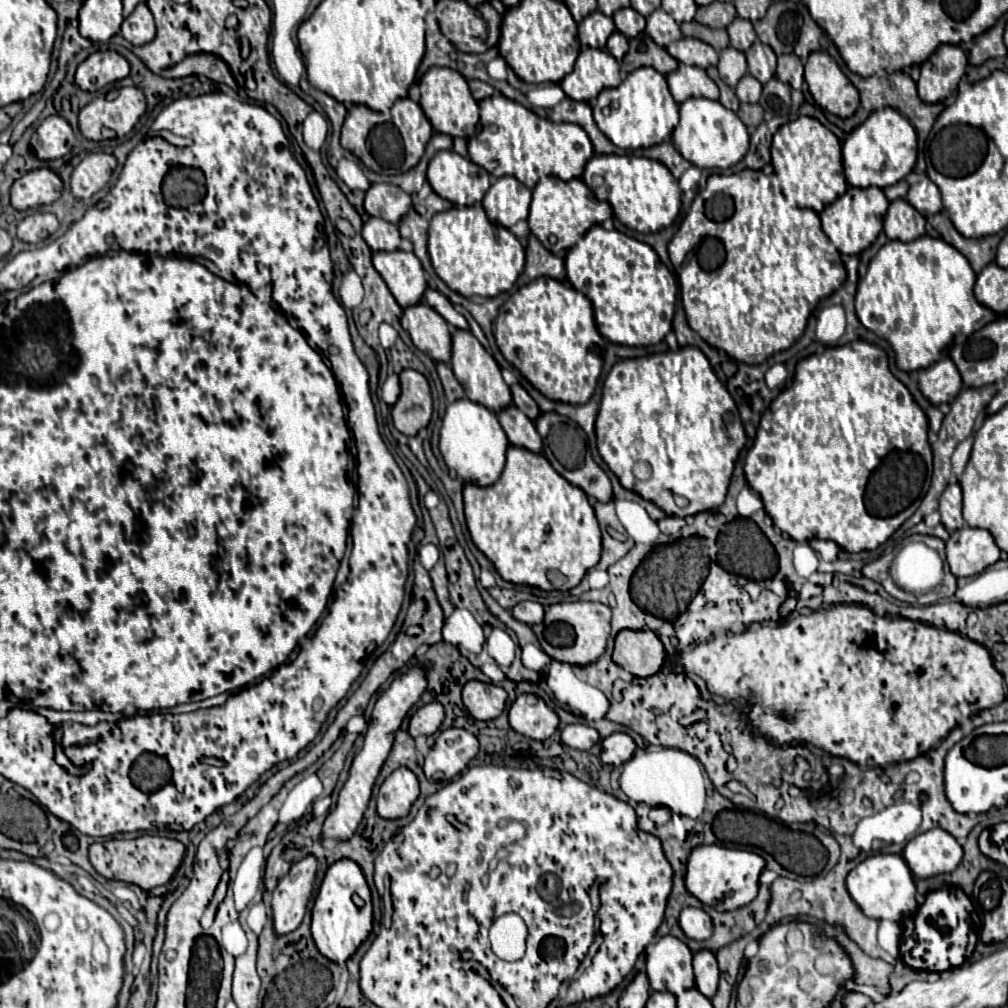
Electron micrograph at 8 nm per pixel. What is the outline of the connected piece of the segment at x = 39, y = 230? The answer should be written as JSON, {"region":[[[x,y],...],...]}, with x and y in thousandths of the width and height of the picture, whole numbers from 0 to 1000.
{"region":[[[35,210],[27,216],[23,216],[19,222],[17,222],[17,234],[23,238],[23,240],[41,240],[45,238],[47,234],[51,234],[55,228],[59,226],[59,220],[57,220],[57,214],[55,212],[49,212],[49,210]]]}

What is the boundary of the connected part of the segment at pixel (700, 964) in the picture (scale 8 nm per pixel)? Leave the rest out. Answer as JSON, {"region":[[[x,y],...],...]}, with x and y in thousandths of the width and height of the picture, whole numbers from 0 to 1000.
{"region":[[[705,942],[689,944],[688,962],[689,962],[689,980],[701,990],[705,990],[711,984],[711,976],[713,976],[713,960],[709,946]]]}

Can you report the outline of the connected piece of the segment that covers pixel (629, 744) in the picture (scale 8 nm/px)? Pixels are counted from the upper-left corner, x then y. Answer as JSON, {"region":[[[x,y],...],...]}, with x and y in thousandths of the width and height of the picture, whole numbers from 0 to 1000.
{"region":[[[610,726],[596,736],[596,754],[606,760],[616,760],[624,756],[630,748],[630,736],[620,726]]]}

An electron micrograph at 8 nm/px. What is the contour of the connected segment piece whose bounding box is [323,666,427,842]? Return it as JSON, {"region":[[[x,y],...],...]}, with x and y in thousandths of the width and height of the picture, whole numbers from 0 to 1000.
{"region":[[[410,661],[408,667],[396,671],[390,675],[390,679],[386,681],[386,685],[382,685],[376,694],[372,696],[372,702],[370,702],[370,710],[368,710],[368,718],[366,718],[366,724],[362,728],[362,734],[360,734],[360,742],[352,748],[350,752],[350,758],[348,758],[348,764],[346,764],[346,772],[342,776],[342,780],[338,782],[336,786],[336,792],[334,792],[334,798],[332,798],[332,804],[326,806],[322,817],[320,817],[320,833],[324,831],[330,831],[330,833],[348,833],[348,829],[352,827],[356,815],[360,813],[360,806],[366,798],[366,792],[368,792],[368,784],[370,784],[370,778],[376,770],[376,764],[388,744],[388,738],[390,738],[390,732],[392,732],[392,726],[396,724],[400,712],[404,710],[406,702],[416,694],[416,690],[420,688],[420,685],[424,683],[424,675],[422,675],[422,665],[418,661]]]}

